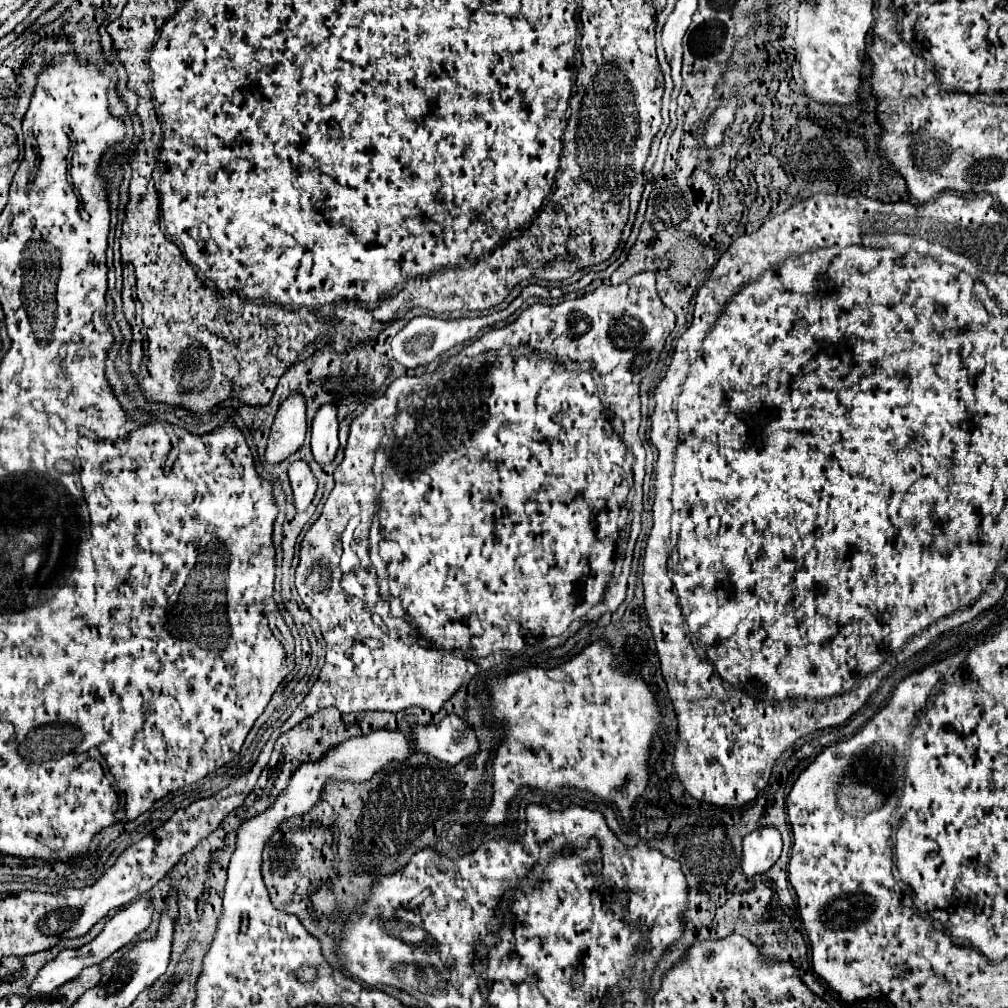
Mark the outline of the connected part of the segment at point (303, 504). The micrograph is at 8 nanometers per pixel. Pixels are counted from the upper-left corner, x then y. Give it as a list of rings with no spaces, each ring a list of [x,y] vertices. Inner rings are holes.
[[[296,460],[288,466],[288,478],[294,490],[294,508],[306,510],[316,494],[316,478],[306,460]]]

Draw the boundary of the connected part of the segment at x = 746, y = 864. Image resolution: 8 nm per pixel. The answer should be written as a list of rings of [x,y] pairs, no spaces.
[[[762,826],[744,838],[742,870],[746,876],[762,874],[774,866],[782,852],[782,838],[778,828]]]

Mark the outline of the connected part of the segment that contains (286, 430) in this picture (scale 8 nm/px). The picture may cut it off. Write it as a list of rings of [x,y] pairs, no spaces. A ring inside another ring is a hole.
[[[292,392],[280,402],[266,448],[266,462],[282,462],[294,454],[306,436],[306,400],[300,392]]]

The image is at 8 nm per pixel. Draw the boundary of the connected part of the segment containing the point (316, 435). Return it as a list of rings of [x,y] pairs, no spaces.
[[[326,402],[312,420],[312,454],[318,464],[328,464],[338,450],[338,406]]]

